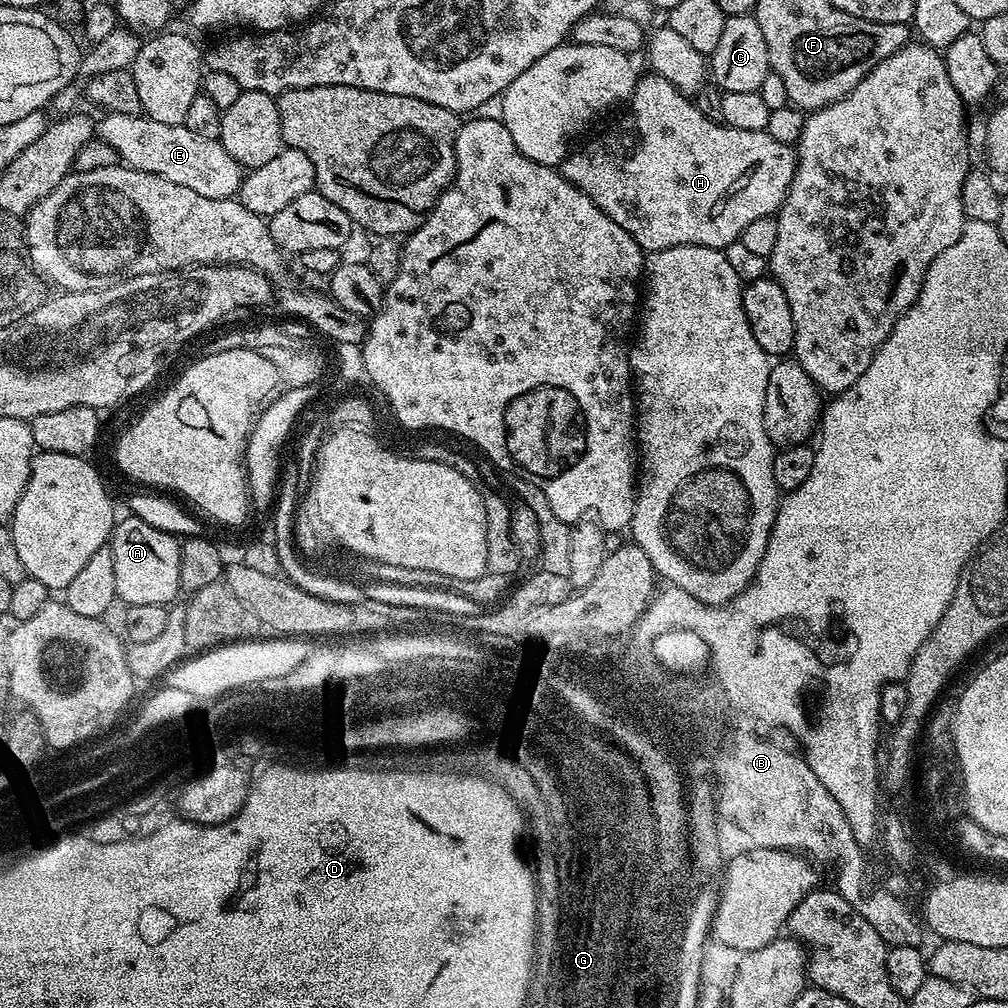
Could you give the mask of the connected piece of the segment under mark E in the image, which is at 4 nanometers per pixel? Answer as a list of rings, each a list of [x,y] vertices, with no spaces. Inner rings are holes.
[[[110,112],[103,119],[98,124],[99,139],[110,142],[127,167],[170,178],[170,182],[178,182],[178,186],[190,186],[190,190],[194,190],[194,194],[202,194],[202,198],[227,200],[239,193],[245,169],[221,146],[219,140],[202,138],[202,134],[194,134],[194,130],[183,123],[154,122],[143,114],[131,116]]]

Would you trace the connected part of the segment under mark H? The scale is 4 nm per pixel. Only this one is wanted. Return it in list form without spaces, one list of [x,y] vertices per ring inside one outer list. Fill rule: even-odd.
[[[655,74],[647,75],[641,75],[636,81],[636,89],[632,91],[630,97],[632,109],[625,114],[624,121],[617,128],[602,133],[597,140],[590,141],[585,148],[580,148],[577,152],[576,149],[569,151],[568,157],[565,158],[563,164],[559,165],[558,171],[571,184],[578,186],[578,190],[582,190],[589,196],[605,214],[614,218],[614,222],[618,222],[618,226],[622,226],[622,230],[626,230],[626,234],[630,234],[630,238],[634,238],[634,242],[638,242],[638,246],[645,253],[661,252],[678,246],[702,246],[717,250],[729,248],[731,244],[739,241],[742,230],[746,230],[746,226],[750,226],[750,222],[755,222],[757,218],[775,216],[780,211],[782,202],[790,190],[790,182],[794,178],[796,149],[786,142],[778,142],[774,138],[770,138],[770,134],[766,130],[763,132],[734,130],[725,123],[711,121],[710,118],[706,118],[702,114],[702,111],[687,95],[676,89],[666,78]]]

